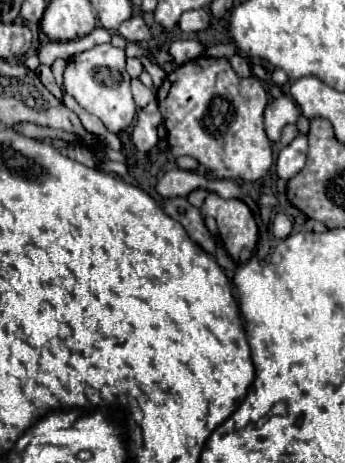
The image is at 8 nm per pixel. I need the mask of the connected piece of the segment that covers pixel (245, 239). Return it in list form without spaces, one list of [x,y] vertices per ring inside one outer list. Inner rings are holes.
[[[210,192],[200,208],[202,216],[214,216],[226,252],[236,264],[244,264],[256,248],[258,226],[242,200],[226,200]]]

